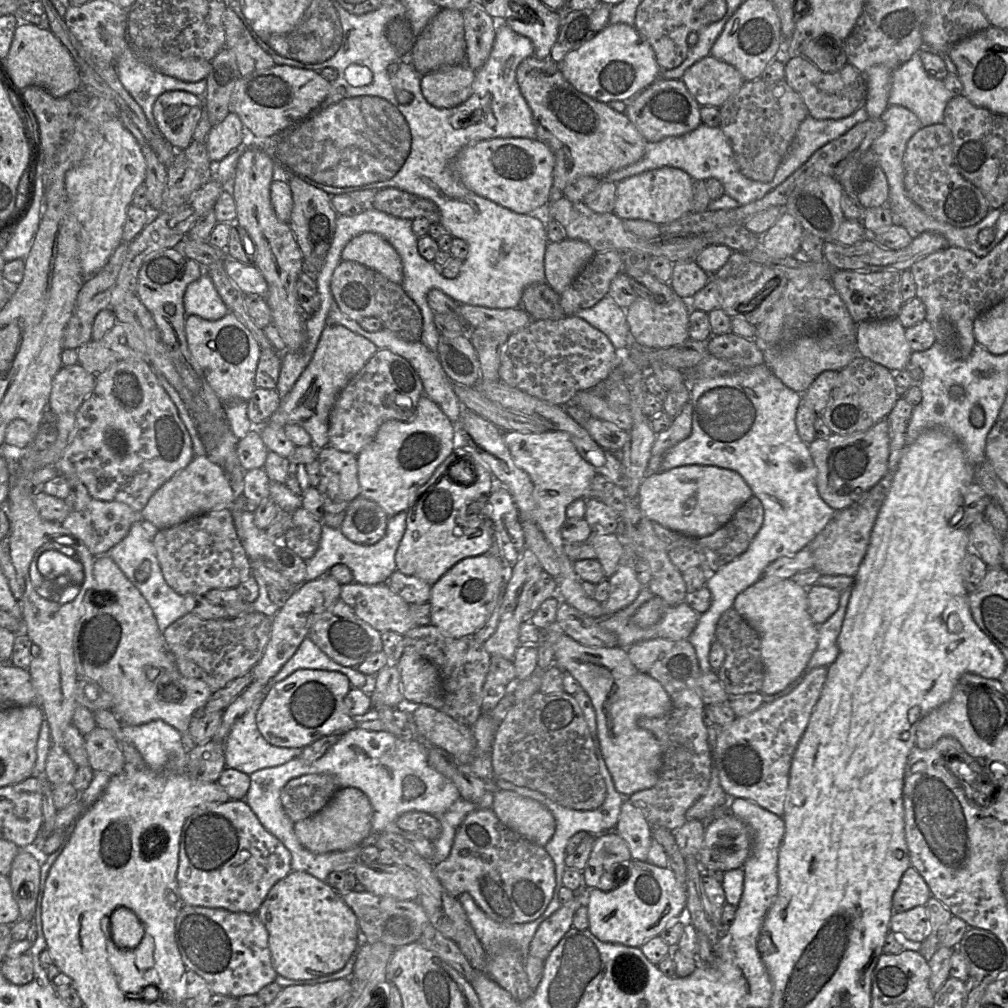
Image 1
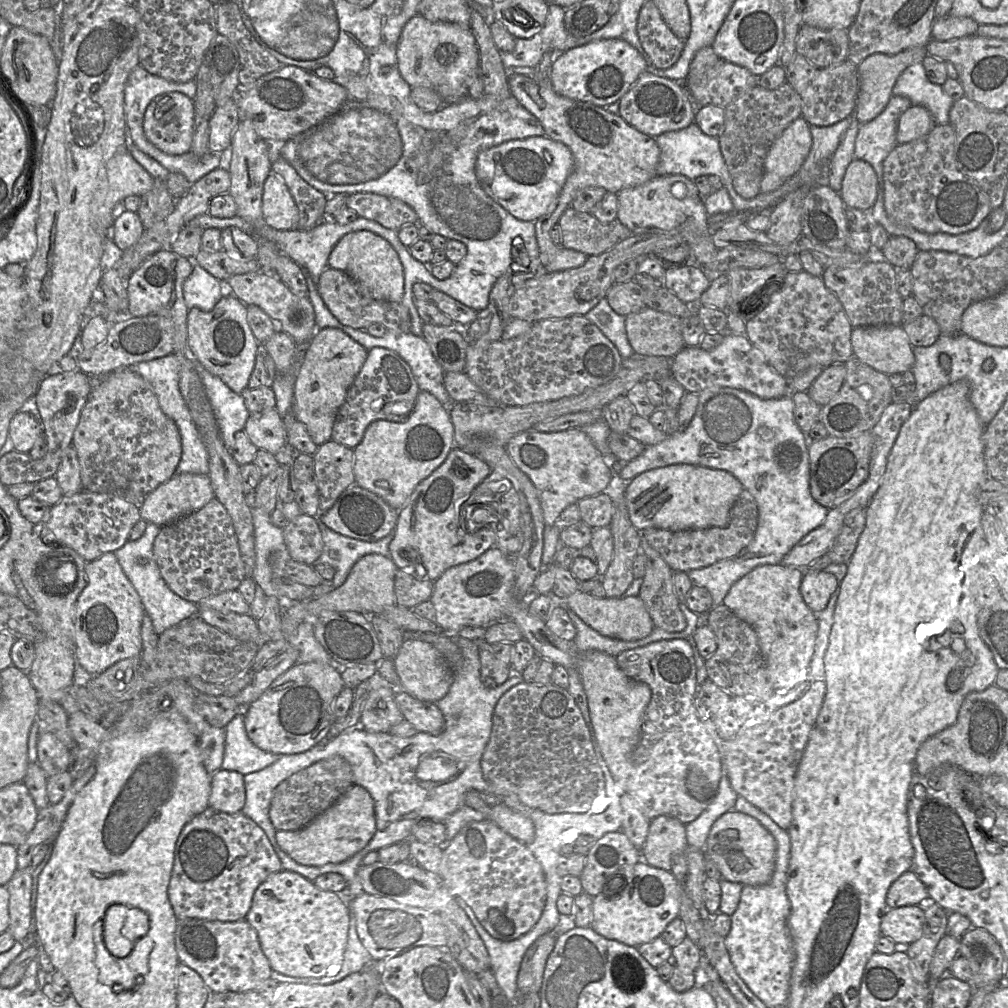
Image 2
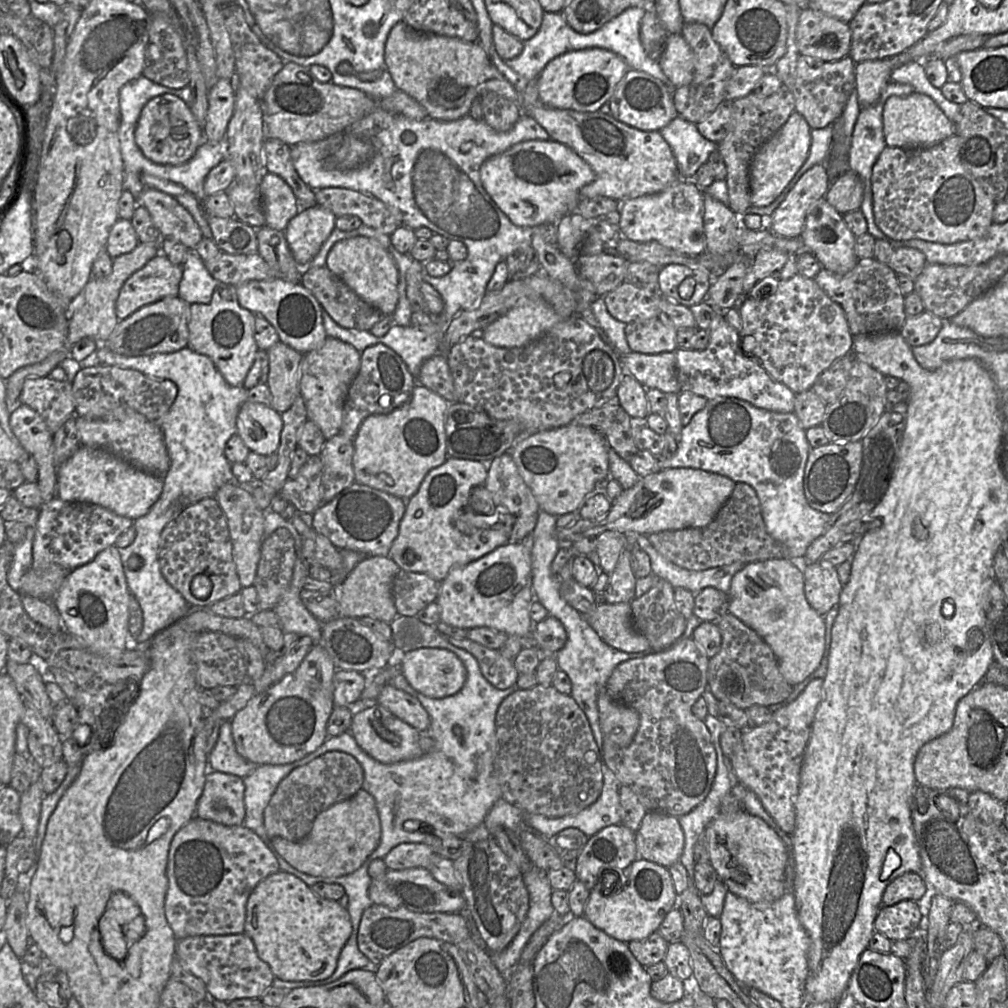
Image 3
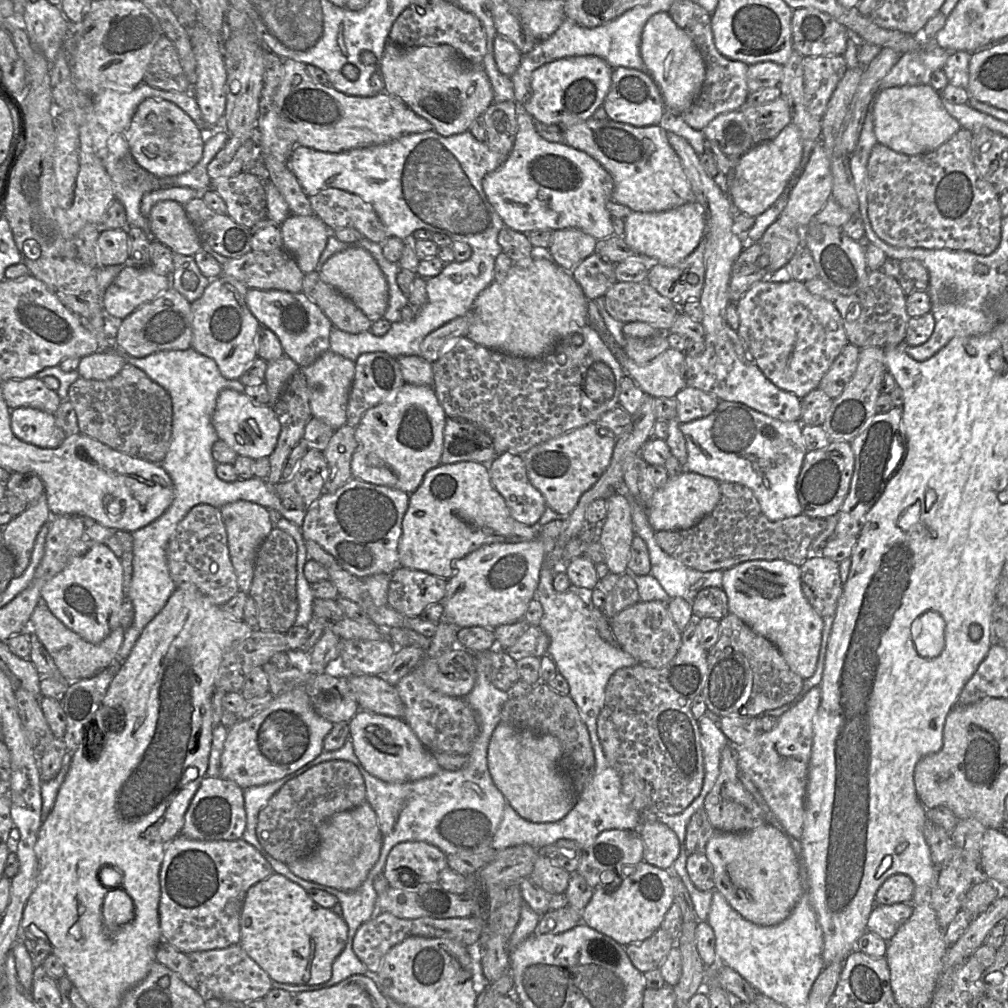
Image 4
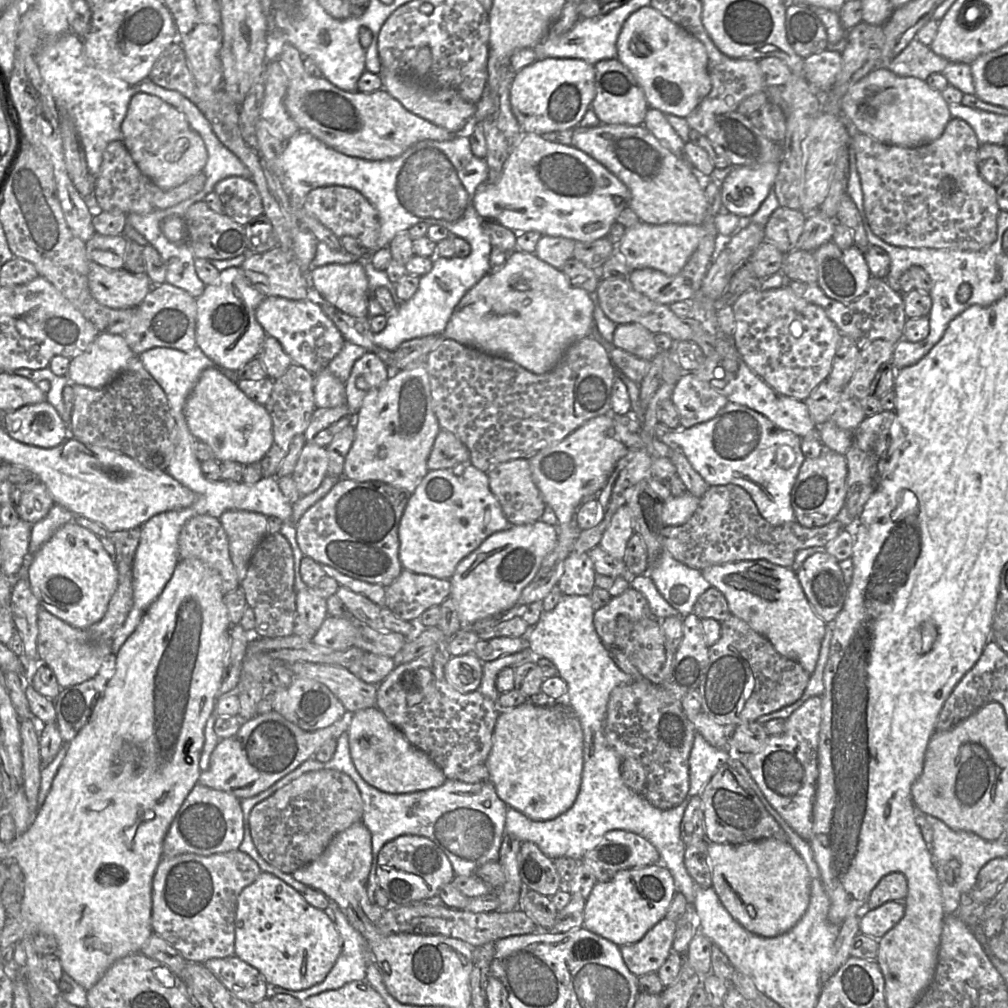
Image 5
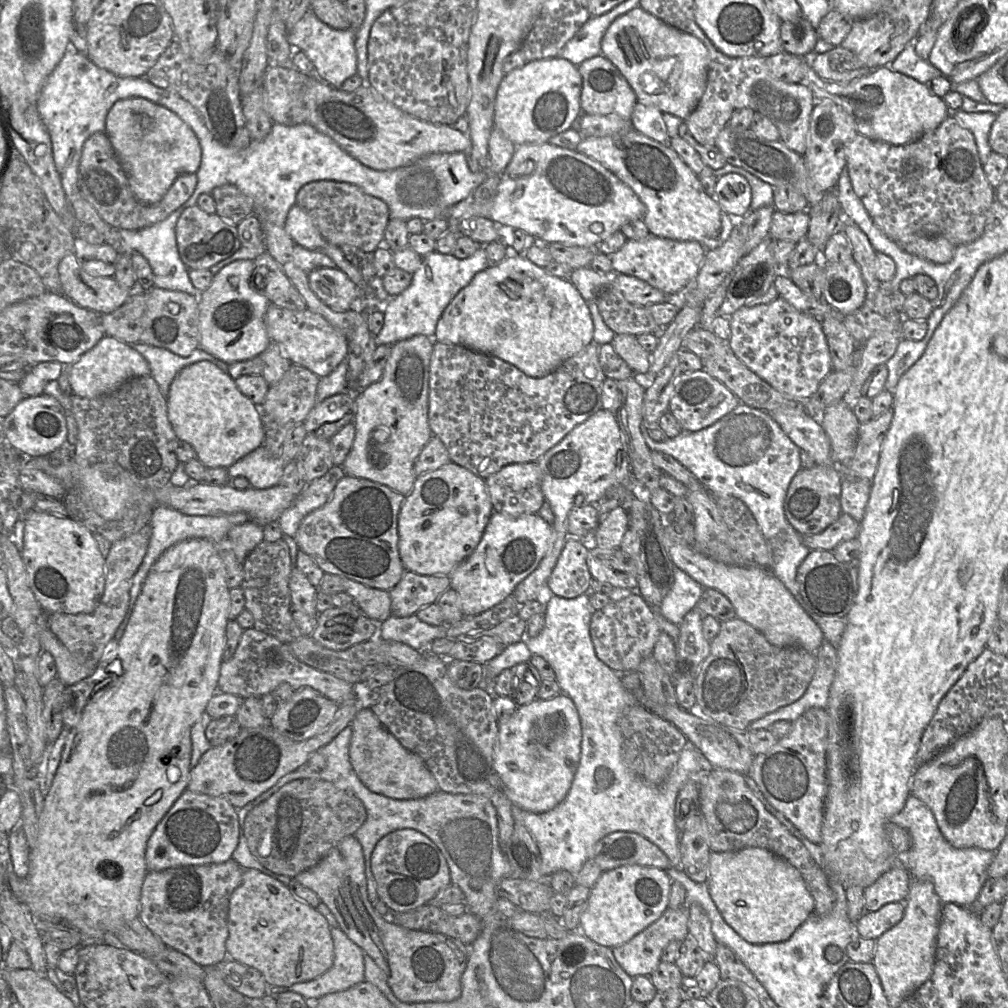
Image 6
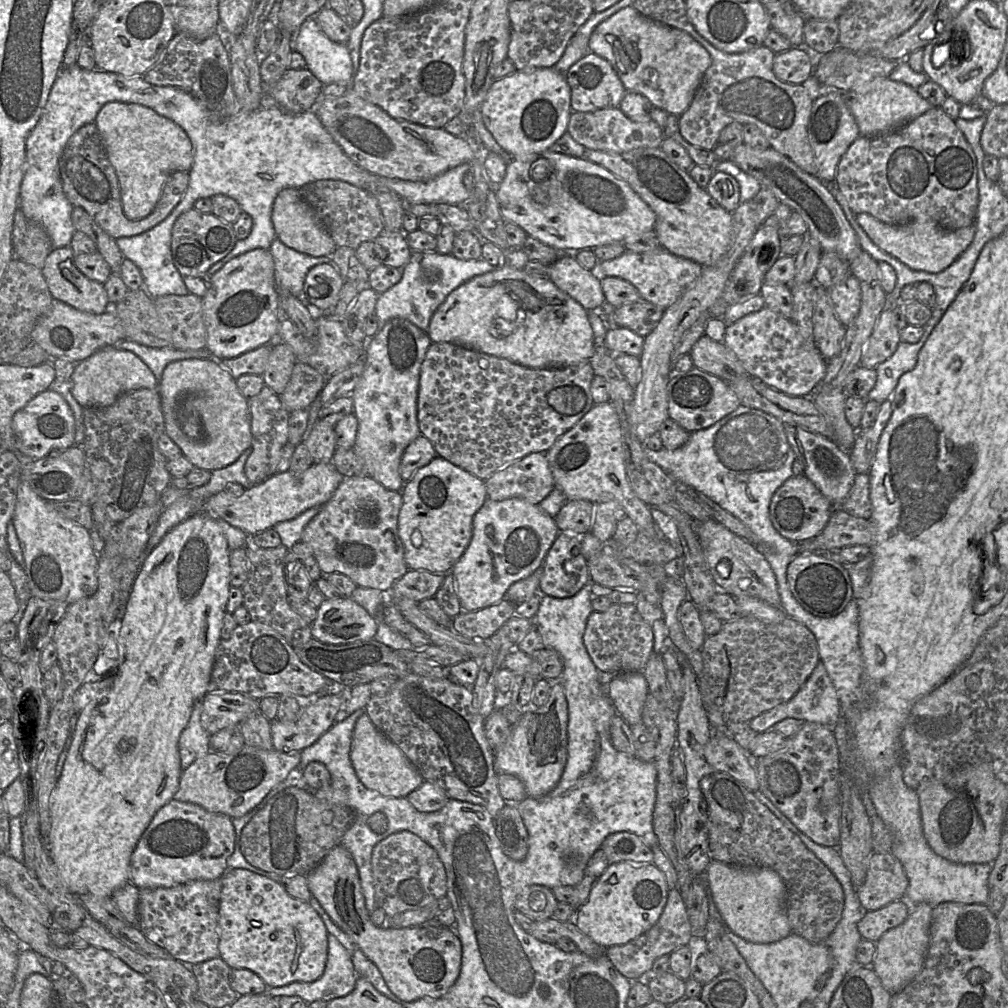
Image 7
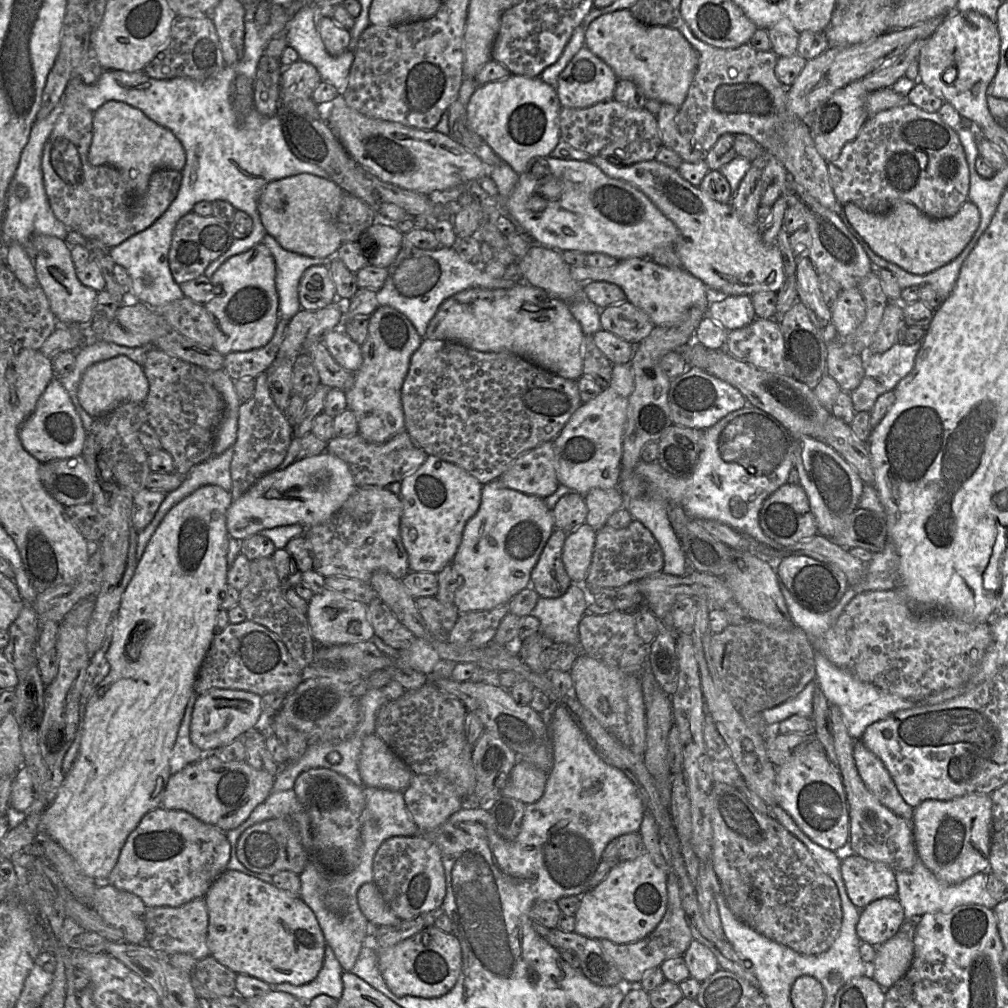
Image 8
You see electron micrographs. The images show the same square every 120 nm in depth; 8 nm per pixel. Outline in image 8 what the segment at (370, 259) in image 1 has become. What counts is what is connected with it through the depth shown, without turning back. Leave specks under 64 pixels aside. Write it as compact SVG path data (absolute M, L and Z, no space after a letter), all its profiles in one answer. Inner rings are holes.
M314 265L306 269L299 282L298 297L301 308L306 311L319 310L332 303L337 297L329 268Z

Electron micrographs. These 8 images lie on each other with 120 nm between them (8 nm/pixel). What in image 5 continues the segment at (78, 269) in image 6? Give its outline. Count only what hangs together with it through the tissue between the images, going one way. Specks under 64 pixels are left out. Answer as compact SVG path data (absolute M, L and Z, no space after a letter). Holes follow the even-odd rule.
M91 261L88 286L94 299L111 309L136 308L154 287L146 273L109 270Z

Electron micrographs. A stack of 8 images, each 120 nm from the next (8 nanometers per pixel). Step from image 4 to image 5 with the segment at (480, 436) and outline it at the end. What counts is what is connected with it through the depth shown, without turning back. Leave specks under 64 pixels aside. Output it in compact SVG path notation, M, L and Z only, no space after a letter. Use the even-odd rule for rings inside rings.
M440 429L431 449L427 467L429 470L462 467L469 463L467 446L452 432Z

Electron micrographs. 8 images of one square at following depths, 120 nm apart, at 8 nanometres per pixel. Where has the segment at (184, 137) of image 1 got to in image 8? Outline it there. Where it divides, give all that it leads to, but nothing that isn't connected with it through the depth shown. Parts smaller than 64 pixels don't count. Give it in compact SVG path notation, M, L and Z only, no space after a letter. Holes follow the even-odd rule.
M108 101L93 117L93 139L88 153L93 166L110 165L117 168L128 191L140 197L148 189L152 173L157 169L182 171L186 163L185 149L171 130L149 119L141 110L121 101Z

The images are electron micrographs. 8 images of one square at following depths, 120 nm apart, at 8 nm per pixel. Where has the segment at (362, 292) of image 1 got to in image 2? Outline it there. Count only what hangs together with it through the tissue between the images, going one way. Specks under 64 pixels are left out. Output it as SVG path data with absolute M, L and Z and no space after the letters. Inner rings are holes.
M328 266L319 277L316 285L325 305L341 324L365 330L372 323L381 323L388 331L410 332L409 310L401 302L389 302L362 296L358 292L355 282L346 272Z

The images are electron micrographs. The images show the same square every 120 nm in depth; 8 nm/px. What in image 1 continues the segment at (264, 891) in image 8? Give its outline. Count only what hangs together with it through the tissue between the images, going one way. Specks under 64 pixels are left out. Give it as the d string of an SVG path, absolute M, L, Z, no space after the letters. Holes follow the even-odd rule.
M291 871L269 891L257 911L268 934L273 968L291 980L310 980L342 970L358 947L358 920L340 894L306 872Z

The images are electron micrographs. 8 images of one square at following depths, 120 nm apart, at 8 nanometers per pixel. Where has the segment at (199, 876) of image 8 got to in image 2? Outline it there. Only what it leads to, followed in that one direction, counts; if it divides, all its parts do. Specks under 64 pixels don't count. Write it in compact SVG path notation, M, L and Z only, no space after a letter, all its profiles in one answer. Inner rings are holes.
M219 769L211 775L209 807L218 812L242 812L246 801L244 776L236 771Z

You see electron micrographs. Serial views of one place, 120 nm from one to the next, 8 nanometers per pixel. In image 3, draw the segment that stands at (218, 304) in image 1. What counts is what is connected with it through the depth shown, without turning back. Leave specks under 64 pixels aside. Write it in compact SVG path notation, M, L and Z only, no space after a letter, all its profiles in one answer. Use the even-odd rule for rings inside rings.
M194 250L186 253L181 267L183 274L178 296L189 305L210 303L219 282L208 272Z

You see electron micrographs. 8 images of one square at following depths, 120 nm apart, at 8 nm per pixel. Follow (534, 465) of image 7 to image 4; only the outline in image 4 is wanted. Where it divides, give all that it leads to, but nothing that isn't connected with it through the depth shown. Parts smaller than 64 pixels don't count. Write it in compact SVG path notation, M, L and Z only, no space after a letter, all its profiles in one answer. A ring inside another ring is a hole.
M504 452L483 464L487 464L491 483L505 500L511 516L526 526L537 526L547 505L529 481L522 457Z

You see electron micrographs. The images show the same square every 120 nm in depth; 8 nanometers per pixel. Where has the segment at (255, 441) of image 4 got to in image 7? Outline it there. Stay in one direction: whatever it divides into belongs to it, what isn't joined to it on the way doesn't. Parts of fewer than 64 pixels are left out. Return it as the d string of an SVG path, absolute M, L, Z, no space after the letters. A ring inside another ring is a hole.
M184 359L169 363L158 382L157 390L161 396L161 407L164 416L165 433L181 449L182 455L194 467L209 471L224 468L234 463L248 448L251 448L251 417L248 400L239 391L236 379L219 363L210 359ZM185 396L192 396L192 406L198 414L194 428L201 432L198 439L188 437L182 430L182 416L179 414L179 402Z

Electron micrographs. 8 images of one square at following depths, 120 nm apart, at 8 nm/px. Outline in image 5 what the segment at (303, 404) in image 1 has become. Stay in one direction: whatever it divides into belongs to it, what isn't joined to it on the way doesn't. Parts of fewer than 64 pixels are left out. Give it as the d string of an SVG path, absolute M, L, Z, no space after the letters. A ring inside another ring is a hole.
M328 368L314 374L314 398L318 408L333 408L347 403L346 385Z

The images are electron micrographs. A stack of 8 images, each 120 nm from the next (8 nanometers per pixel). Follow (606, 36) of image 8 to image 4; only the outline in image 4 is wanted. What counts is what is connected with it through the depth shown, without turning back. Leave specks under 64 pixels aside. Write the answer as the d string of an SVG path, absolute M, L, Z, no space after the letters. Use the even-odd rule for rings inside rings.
M666 12L653 14L645 23L640 43L640 54L647 72L658 86L664 106L668 112L681 114L691 107L705 80L706 66L704 59L690 36L678 27Z

